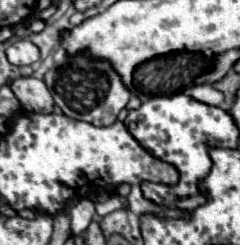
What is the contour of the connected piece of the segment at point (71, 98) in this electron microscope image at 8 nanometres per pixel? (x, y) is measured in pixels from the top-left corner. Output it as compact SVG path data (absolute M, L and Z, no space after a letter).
M89 53L71 55L65 61L53 65L45 73L45 83L55 99L55 103L61 107L61 111L79 121L87 121L97 127L105 127L117 121L117 113L127 105L129 91L123 87L123 79L119 79L119 73L107 63L105 59L95 59Z

